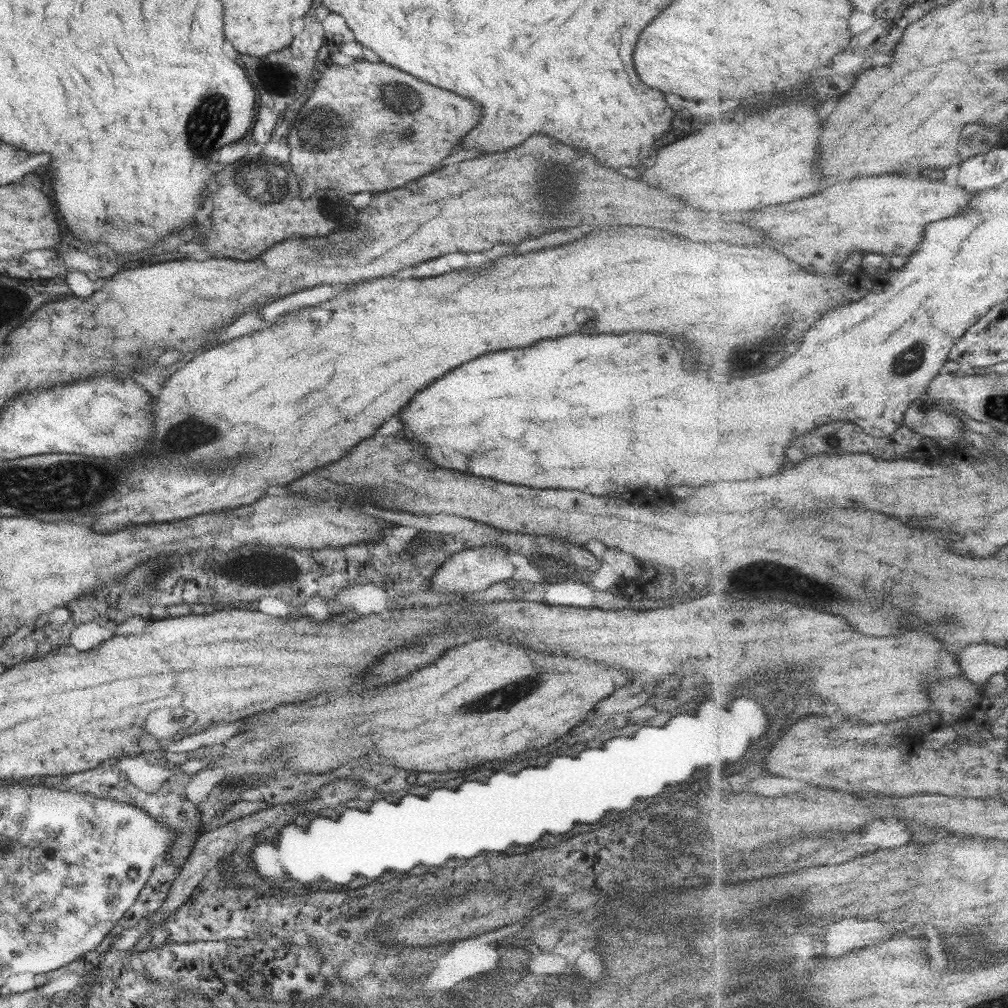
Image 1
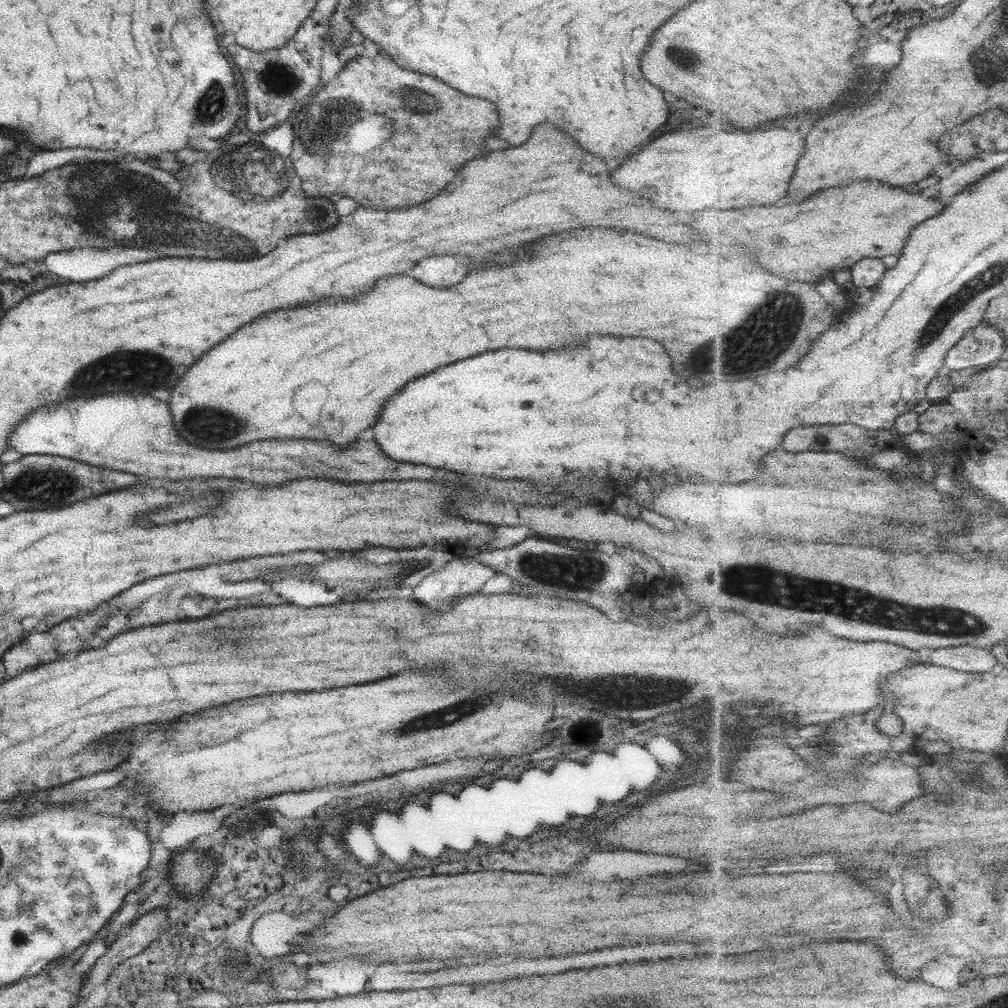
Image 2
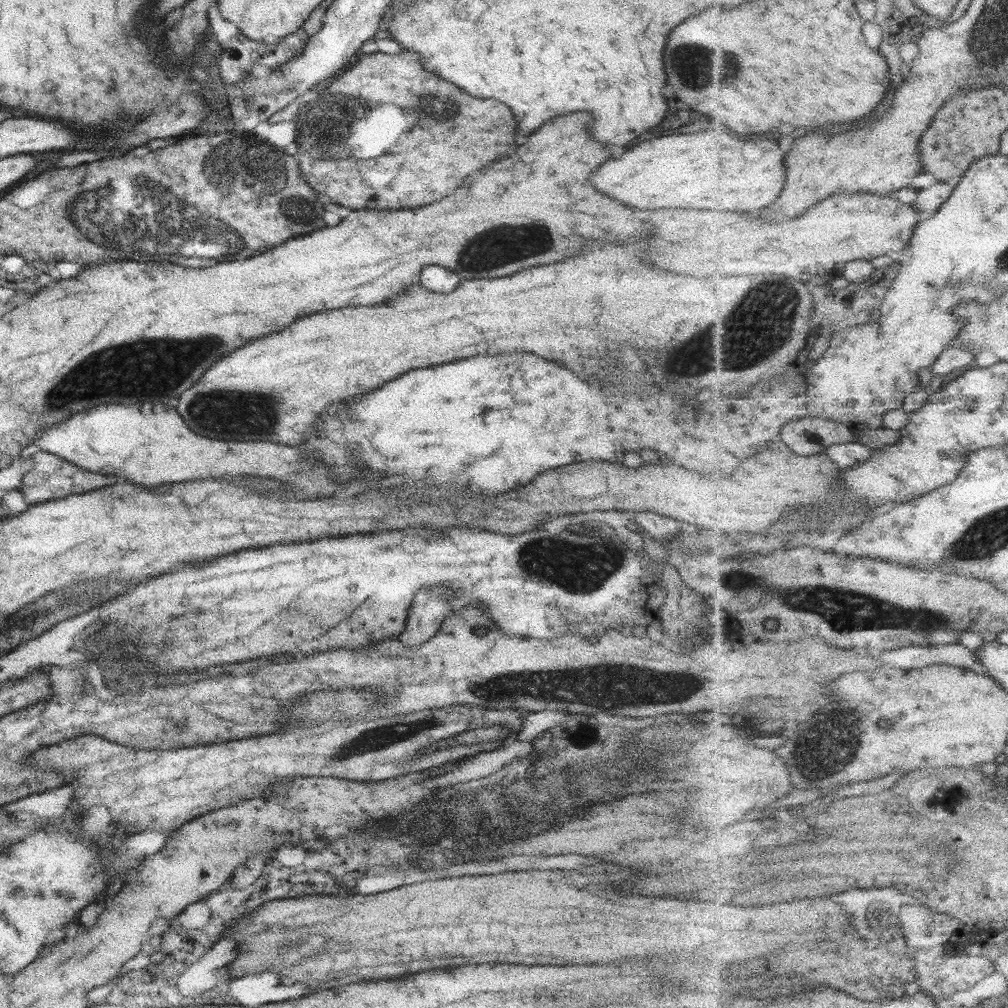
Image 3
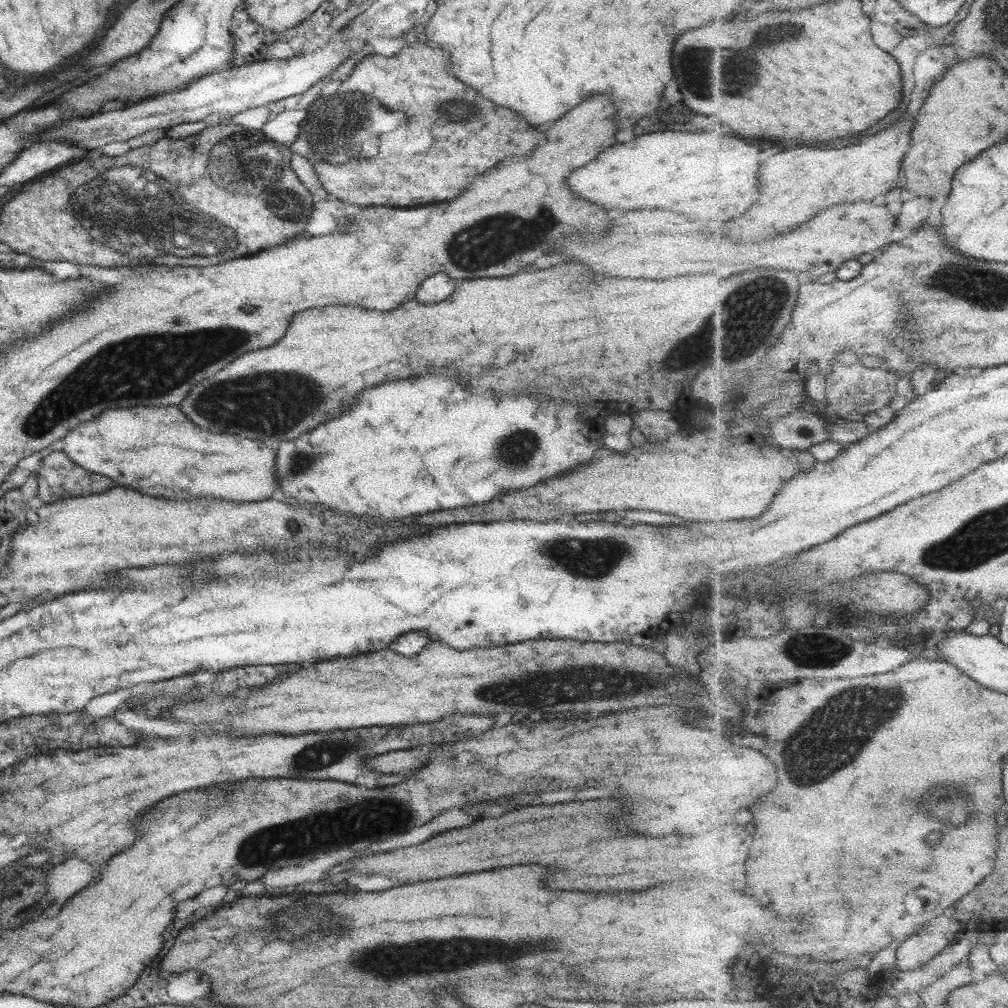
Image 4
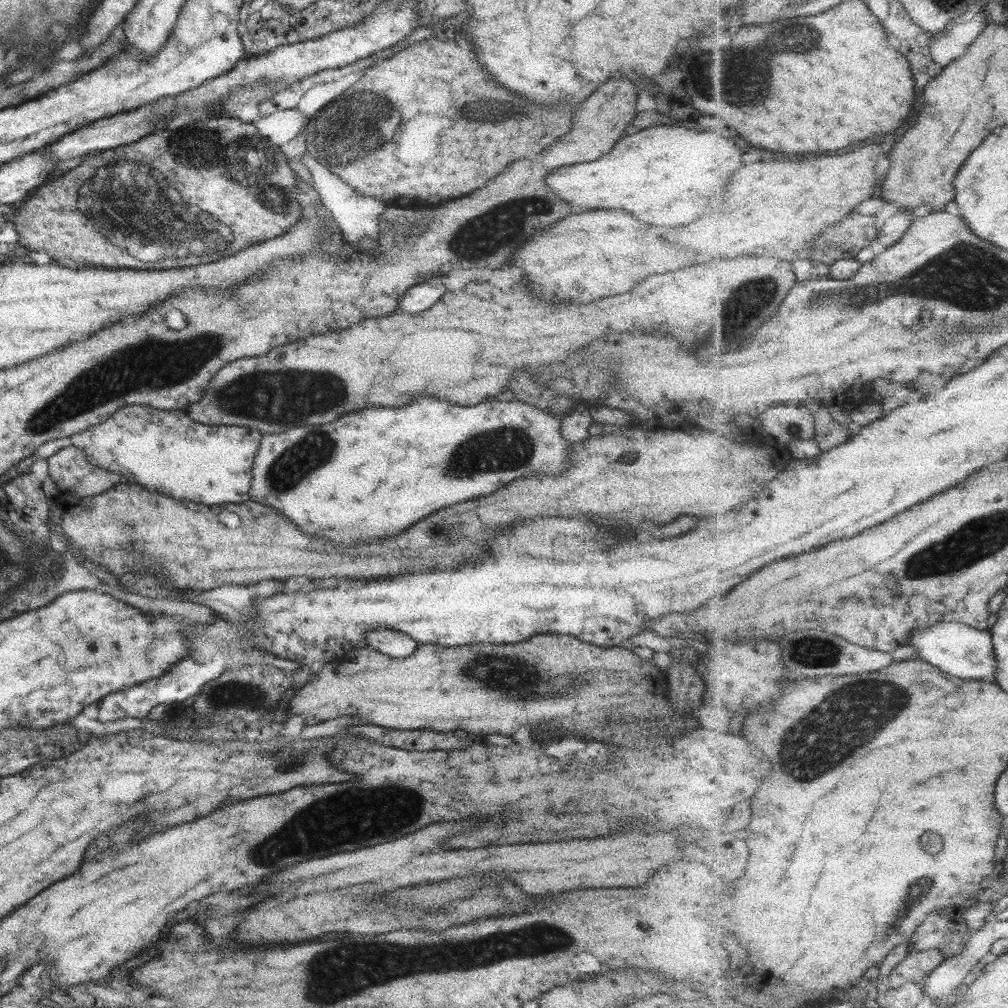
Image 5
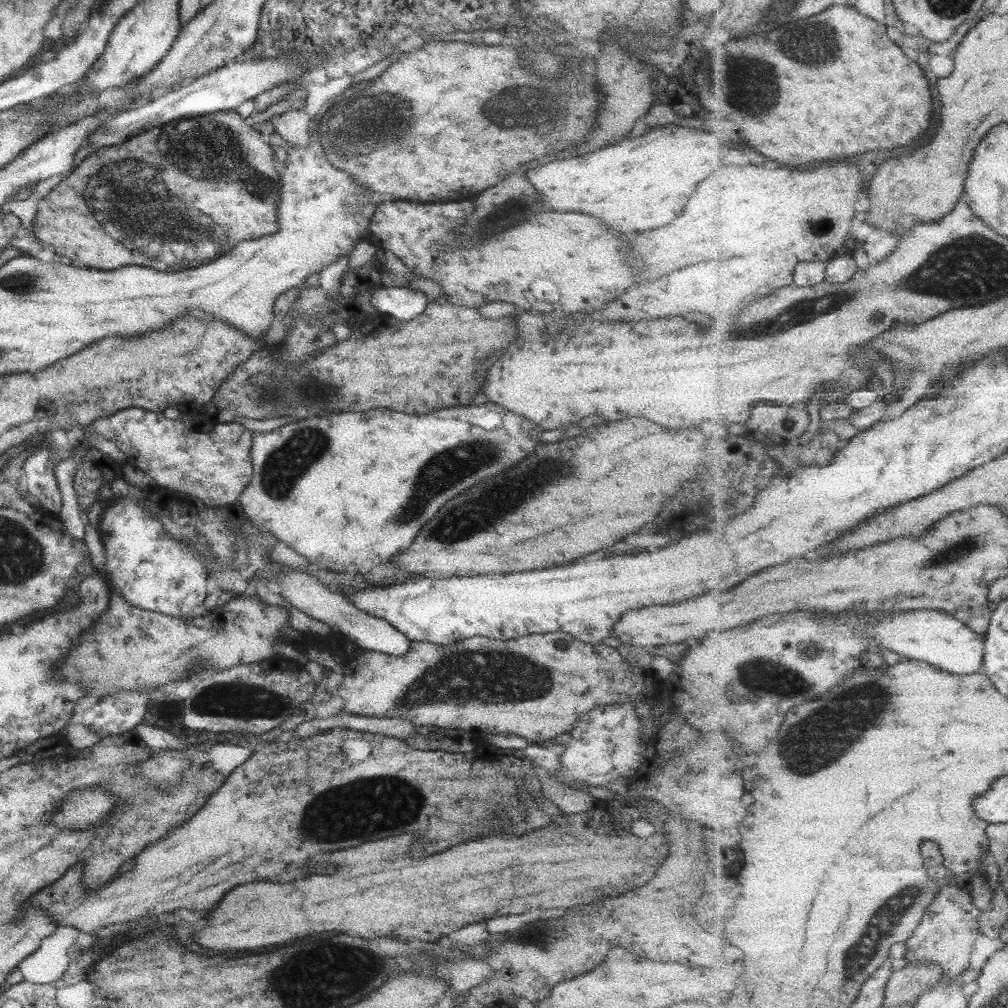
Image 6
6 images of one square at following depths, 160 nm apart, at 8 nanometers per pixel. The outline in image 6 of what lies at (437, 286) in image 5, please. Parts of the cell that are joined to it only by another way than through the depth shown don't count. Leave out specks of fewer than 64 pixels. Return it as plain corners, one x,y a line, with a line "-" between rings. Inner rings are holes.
388,286
370,292
370,303
379,317
389,316
399,321
408,321
423,312
428,303
424,291
407,287

